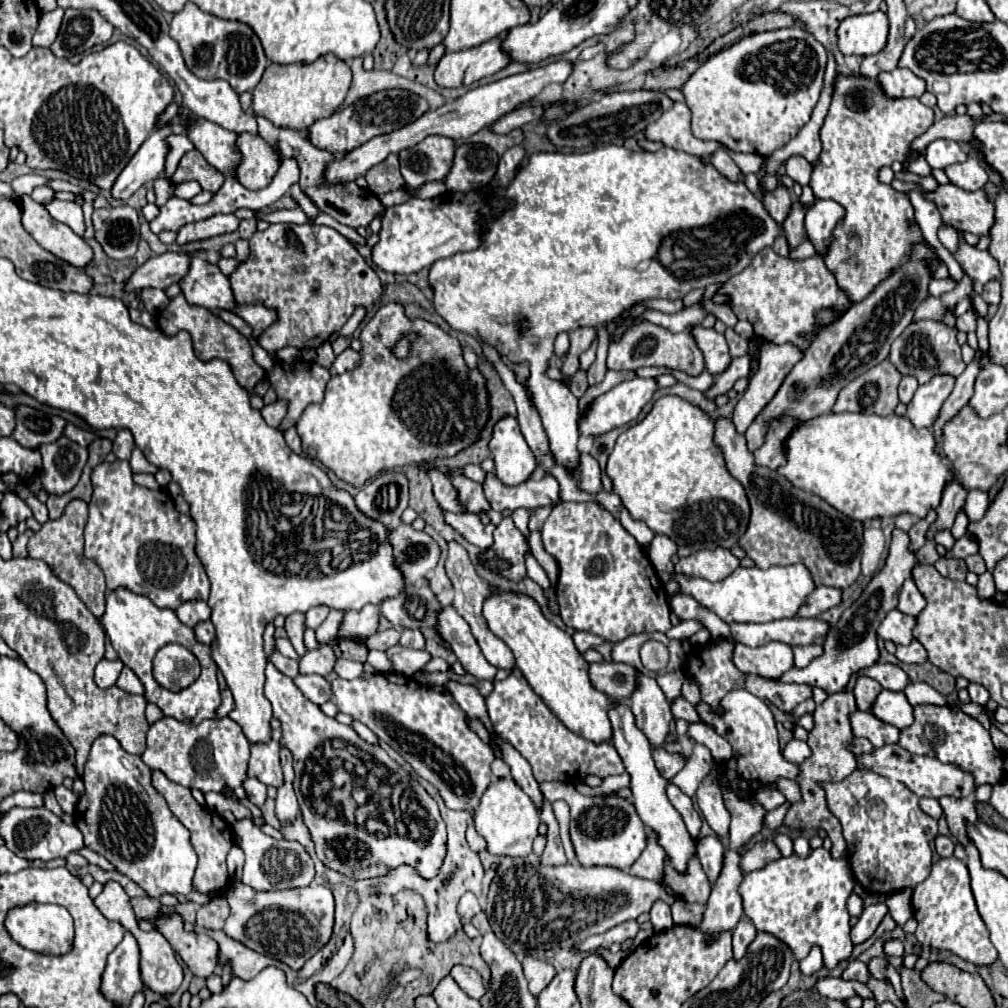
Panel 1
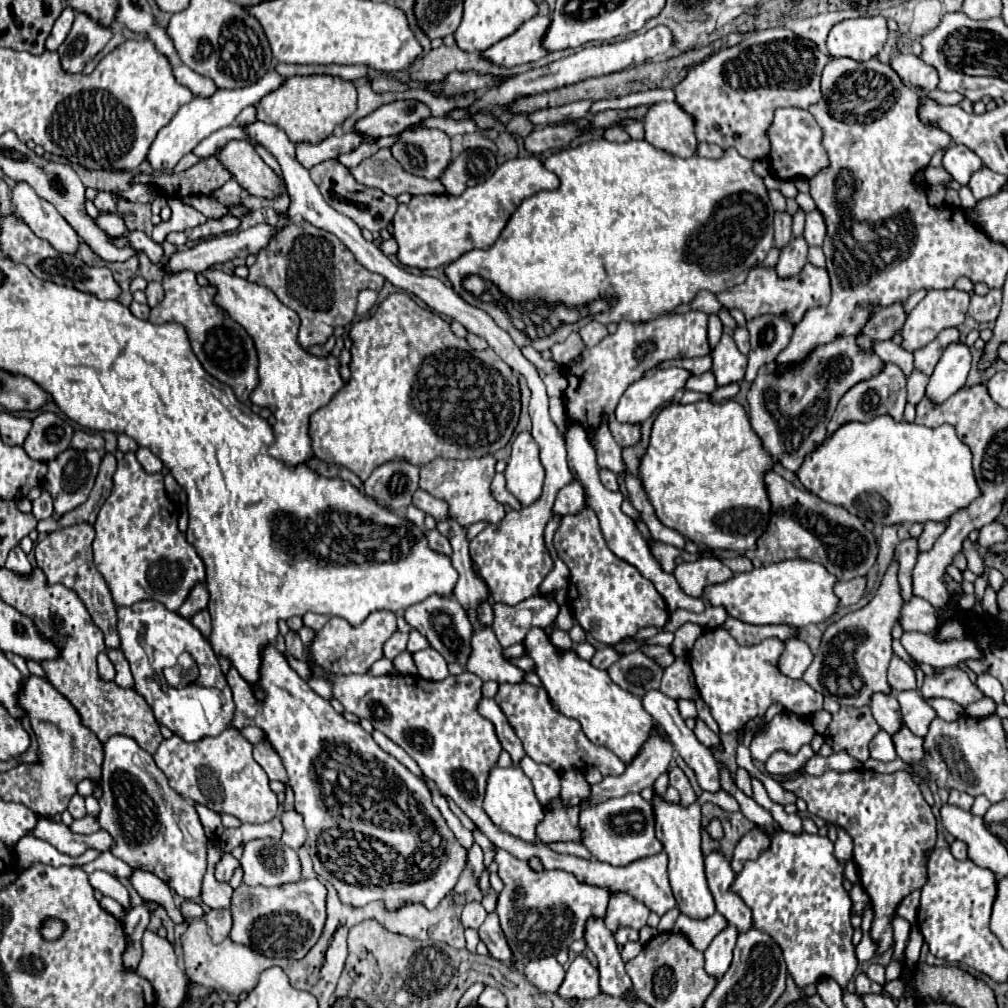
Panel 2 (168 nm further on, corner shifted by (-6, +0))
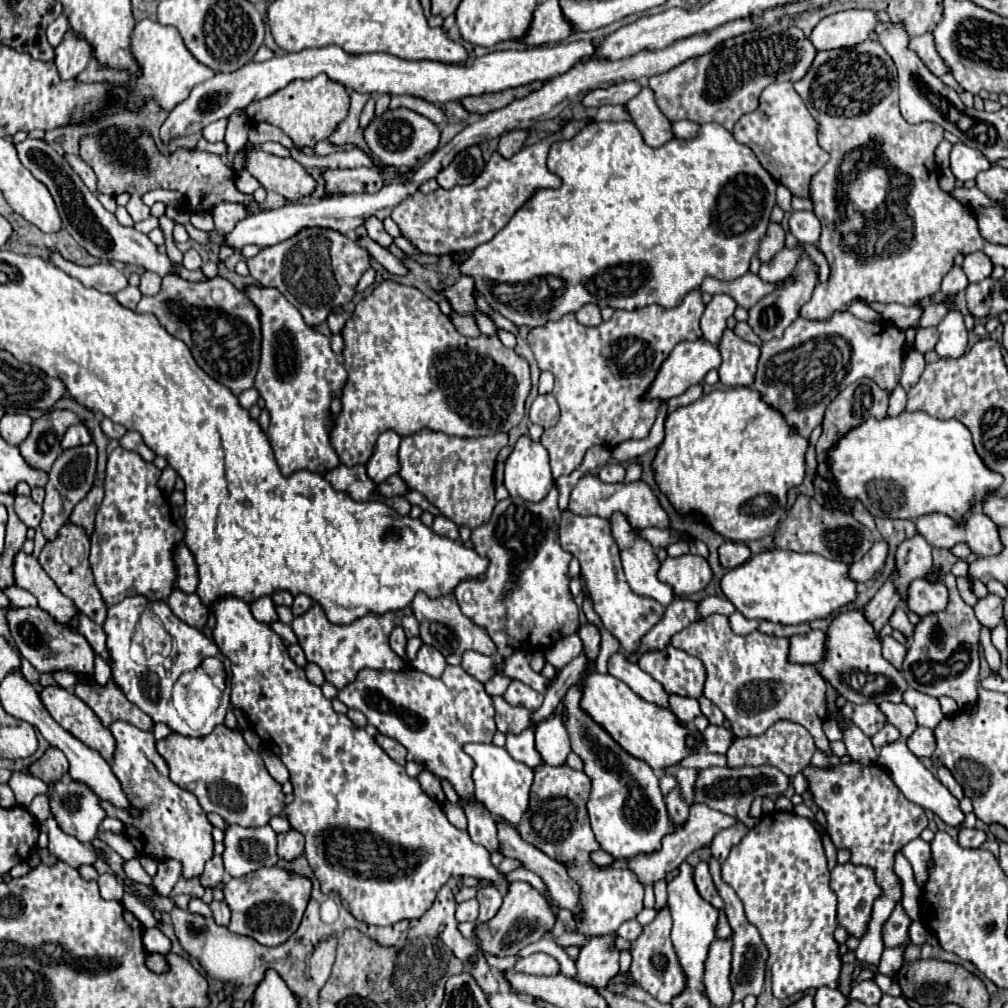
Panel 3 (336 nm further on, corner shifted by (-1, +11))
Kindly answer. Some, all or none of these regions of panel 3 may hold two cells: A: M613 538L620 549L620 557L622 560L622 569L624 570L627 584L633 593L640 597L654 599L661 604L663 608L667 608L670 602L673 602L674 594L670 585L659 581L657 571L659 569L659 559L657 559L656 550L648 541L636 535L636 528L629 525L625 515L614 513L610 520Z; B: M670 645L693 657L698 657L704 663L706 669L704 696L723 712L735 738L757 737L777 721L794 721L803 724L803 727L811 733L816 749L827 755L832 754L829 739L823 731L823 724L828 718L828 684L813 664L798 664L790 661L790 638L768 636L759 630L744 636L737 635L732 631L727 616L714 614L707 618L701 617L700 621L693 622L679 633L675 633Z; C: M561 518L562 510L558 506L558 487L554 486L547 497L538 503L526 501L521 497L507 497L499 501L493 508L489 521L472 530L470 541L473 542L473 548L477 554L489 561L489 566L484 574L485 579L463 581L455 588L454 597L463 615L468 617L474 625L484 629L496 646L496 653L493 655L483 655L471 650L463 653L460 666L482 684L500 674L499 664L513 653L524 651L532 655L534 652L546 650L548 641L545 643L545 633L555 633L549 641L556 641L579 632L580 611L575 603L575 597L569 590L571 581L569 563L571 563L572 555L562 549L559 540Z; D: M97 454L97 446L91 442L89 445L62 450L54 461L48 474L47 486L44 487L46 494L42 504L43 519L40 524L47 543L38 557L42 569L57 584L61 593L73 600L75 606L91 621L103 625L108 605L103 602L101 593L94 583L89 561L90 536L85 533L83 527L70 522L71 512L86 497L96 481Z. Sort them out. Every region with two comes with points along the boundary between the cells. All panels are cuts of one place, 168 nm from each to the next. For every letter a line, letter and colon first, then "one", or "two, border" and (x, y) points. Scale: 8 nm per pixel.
A: one
B: one
C: one
D: two, border (69, 522), (65, 522), (57, 530), (56, 536), (47, 542)

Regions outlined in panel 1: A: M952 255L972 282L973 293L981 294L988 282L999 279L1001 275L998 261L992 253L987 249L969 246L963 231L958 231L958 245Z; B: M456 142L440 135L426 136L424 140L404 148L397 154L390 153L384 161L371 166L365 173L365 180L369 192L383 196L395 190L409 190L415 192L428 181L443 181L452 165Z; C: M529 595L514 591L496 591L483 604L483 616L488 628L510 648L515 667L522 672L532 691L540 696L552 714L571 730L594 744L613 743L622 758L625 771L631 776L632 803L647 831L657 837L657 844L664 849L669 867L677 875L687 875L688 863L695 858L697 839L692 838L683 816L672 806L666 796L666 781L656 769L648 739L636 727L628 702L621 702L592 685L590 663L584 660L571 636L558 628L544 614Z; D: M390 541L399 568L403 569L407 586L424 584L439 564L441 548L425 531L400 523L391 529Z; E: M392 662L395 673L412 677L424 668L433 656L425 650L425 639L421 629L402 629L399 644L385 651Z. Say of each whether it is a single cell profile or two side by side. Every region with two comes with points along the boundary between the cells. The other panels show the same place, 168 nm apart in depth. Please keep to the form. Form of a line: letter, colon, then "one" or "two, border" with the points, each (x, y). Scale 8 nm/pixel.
A: one
B: two, border (397, 154), (400, 173), (407, 189)
C: two, border (621, 703), (608, 713), (612, 731), (612, 742)
D: one
E: two, border (399, 644), (405, 647), (424, 649)

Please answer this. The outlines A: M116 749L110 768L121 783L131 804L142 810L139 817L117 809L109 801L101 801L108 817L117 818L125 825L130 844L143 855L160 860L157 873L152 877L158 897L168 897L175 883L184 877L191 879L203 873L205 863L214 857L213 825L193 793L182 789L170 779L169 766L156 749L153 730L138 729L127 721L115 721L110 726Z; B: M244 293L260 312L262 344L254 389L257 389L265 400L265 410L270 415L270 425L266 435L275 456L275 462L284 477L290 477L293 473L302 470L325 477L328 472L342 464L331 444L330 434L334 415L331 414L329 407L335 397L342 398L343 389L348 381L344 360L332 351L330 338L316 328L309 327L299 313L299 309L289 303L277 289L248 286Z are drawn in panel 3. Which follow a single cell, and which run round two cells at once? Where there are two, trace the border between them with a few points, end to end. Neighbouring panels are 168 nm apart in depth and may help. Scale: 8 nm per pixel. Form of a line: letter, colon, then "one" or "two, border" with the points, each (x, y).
A: two, border (160, 861), (168, 858), (177, 859), (181, 864), (182, 876)
B: one

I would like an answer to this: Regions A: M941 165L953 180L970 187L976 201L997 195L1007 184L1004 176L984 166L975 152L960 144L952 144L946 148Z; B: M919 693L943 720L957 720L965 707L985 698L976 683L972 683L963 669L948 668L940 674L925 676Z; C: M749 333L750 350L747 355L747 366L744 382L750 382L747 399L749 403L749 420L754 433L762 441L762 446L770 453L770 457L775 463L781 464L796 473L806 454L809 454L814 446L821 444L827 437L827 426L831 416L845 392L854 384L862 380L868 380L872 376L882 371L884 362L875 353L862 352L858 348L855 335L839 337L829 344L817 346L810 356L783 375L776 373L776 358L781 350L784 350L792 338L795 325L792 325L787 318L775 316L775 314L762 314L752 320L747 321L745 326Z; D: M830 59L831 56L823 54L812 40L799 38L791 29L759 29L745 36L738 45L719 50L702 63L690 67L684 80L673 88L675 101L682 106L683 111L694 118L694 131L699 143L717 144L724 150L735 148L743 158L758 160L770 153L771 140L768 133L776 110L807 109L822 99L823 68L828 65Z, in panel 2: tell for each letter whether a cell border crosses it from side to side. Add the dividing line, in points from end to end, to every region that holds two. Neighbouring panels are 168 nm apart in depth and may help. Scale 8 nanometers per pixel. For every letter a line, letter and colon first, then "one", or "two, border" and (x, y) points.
A: two, border (982, 164), (969, 177), (968, 184)
B: two, border (923, 698), (945, 697), (964, 707)
C: two, border (774, 362), (771, 361), (765, 364), (750, 382)
D: one

